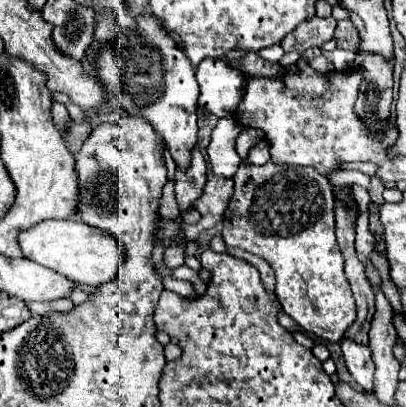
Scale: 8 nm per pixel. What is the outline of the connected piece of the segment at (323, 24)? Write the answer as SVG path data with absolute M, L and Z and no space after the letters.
M332 16L328 18L310 18L302 24L298 24L280 44L284 48L284 52L298 52L298 54L304 54L308 48L314 48L314 46L322 46L324 42L328 42L332 38L336 30L336 20Z

